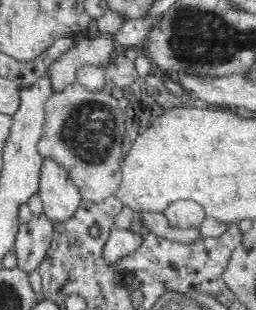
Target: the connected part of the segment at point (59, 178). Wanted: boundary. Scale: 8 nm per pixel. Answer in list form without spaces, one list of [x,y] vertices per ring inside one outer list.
[[[52,156],[43,157],[39,175],[43,212],[53,221],[66,220],[72,216],[82,198],[65,165]]]

